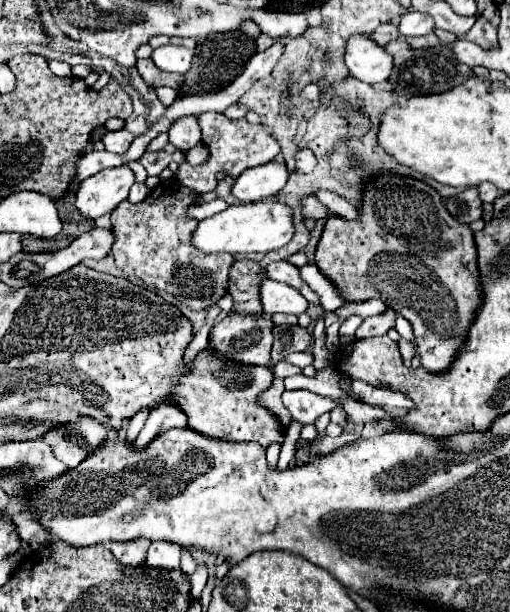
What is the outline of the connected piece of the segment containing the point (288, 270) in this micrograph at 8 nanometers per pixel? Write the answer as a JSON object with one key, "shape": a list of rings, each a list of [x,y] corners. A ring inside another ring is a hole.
{"shape":[[[277,261],[277,263],[269,263],[265,267],[267,271],[267,277],[273,279],[273,281],[281,281],[281,283],[287,283],[291,287],[295,287],[297,291],[301,291],[301,295],[305,295],[305,299],[311,303],[311,305],[319,305],[321,307],[321,301],[319,297],[311,291],[311,287],[301,279],[299,275],[299,267],[291,265],[289,261]]]}

